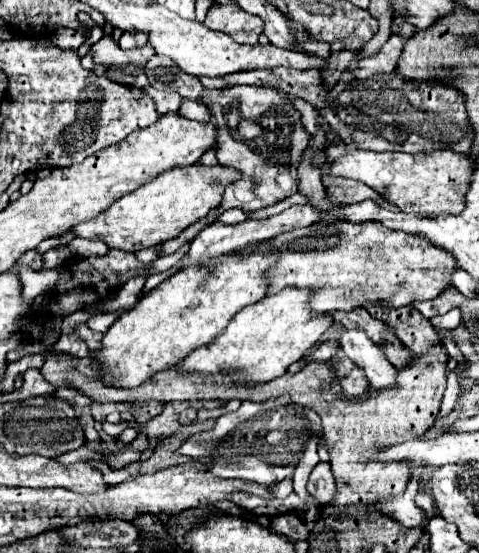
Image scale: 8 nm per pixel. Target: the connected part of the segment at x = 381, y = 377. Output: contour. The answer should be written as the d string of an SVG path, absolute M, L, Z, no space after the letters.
M342 331L340 333L342 351L360 367L374 389L384 389L394 385L396 369L394 365L376 349L364 331Z

